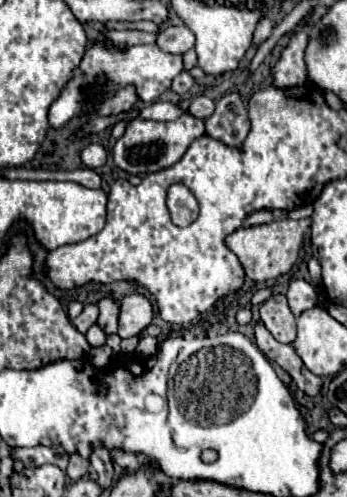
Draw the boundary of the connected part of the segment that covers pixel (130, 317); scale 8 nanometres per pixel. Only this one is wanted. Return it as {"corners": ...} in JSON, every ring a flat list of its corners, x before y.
{"corners":[[131,294,119,300,119,338,133,338,153,320,151,302,141,294]]}

